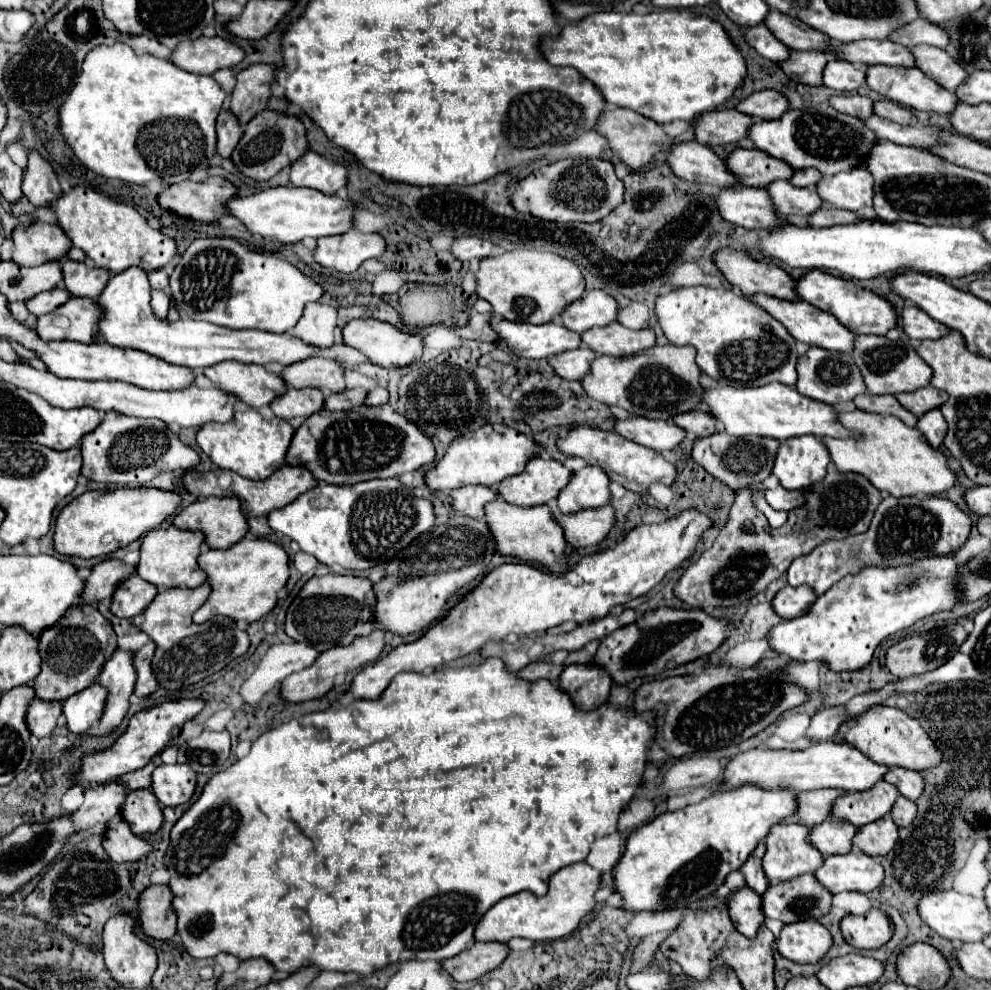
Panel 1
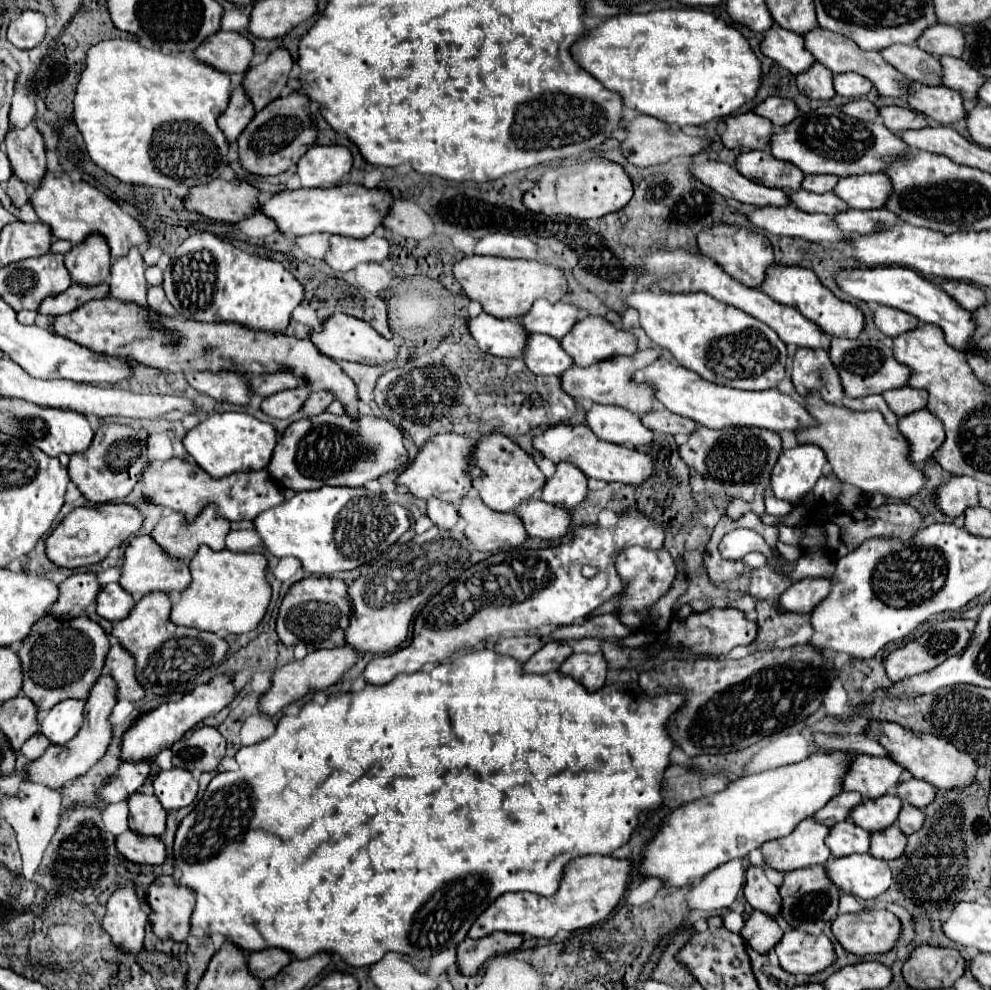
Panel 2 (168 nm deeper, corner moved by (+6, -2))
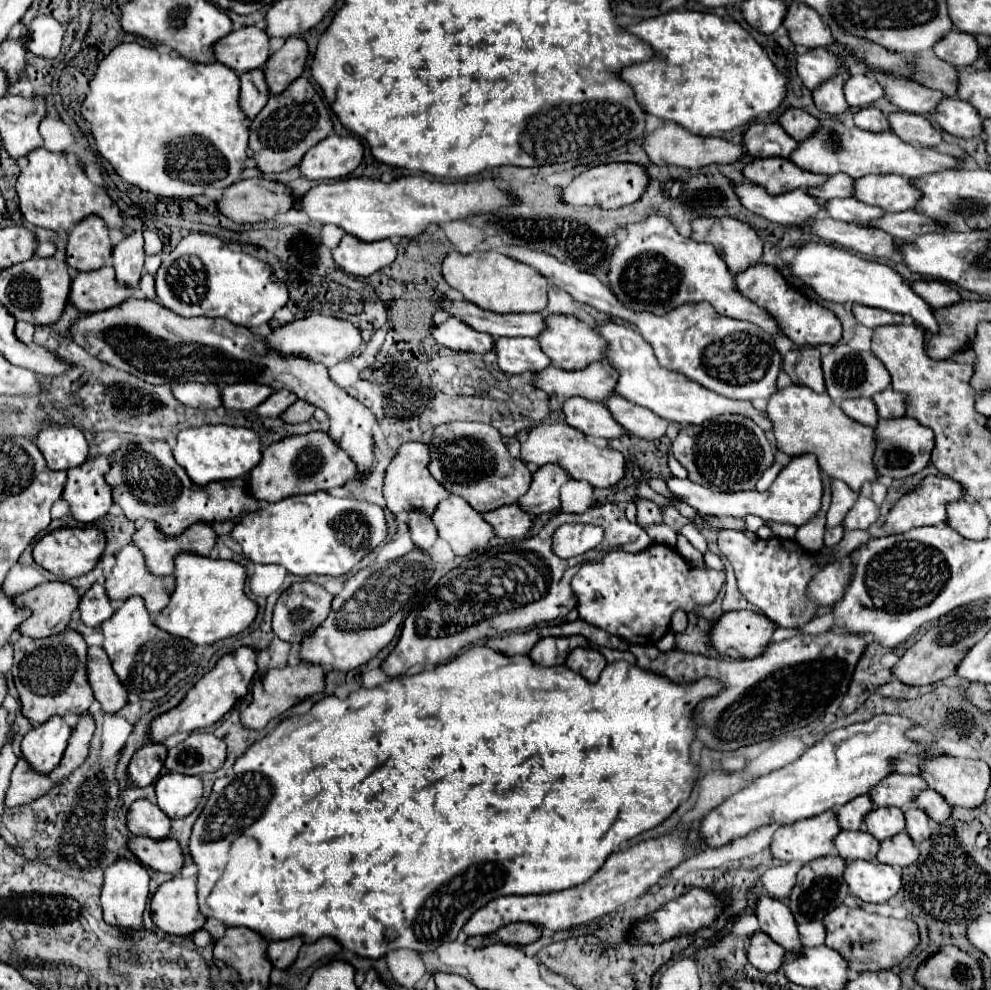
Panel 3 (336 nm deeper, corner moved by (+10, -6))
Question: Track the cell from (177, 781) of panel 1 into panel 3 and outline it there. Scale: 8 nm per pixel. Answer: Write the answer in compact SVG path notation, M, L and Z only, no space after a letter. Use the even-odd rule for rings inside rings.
M166 772L156 782L158 806L170 818L184 818L200 804L204 786L200 776L188 776L178 772Z

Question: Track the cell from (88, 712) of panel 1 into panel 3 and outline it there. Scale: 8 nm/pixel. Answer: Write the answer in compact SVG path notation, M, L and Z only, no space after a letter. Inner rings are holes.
M54 716L22 738L22 756L36 774L50 774L60 764L70 732L64 718Z

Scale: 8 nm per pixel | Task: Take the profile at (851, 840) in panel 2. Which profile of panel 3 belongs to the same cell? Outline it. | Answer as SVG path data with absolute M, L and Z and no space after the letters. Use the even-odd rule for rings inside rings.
M842 830L836 836L836 848L846 862L854 862L854 860L876 862L880 842L868 830L856 830L856 832Z

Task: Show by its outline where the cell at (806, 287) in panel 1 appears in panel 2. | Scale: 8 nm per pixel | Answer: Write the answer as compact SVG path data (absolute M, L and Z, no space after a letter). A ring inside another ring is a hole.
M772 266L766 272L766 280L762 284L762 290L776 302L782 302L786 306L794 306L800 310L808 320L818 324L828 336L832 338L858 338L864 330L864 314L858 306L836 298L812 270L798 268L798 266Z

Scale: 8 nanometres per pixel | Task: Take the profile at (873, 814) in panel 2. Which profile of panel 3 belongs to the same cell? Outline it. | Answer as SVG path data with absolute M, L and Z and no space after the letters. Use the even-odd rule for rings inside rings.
M874 808L866 820L866 830L880 842L906 832L906 818L900 808Z

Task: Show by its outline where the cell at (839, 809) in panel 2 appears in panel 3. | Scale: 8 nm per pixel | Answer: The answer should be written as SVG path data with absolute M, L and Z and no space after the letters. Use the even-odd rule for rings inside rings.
M868 794L864 796L858 796L854 798L852 802L844 804L840 810L838 810L838 820L840 820L840 826L844 830L860 830L862 824L864 824L864 816L874 808L872 800Z

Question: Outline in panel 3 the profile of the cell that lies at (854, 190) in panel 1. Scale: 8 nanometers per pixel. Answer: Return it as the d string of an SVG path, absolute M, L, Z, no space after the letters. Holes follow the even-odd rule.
M896 174L864 176L854 182L854 196L870 206L880 206L884 212L904 212L916 208L922 194L908 178Z

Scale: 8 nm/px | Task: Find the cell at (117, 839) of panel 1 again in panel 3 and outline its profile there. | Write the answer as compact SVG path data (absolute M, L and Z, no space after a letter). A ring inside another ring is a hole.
M134 836L134 838L130 838L128 846L144 866L150 866L152 870L158 870L158 872L174 874L184 864L182 848L180 848L178 840L174 840L174 838L152 840L152 838Z

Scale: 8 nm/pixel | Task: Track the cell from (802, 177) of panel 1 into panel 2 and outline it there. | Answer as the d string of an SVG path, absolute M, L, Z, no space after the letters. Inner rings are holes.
M804 176L802 180L802 188L804 190L812 190L816 188L818 194L822 192L830 192L838 182L838 176Z

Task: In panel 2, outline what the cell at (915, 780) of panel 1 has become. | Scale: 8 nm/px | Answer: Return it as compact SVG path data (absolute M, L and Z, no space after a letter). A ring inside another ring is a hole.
M908 778L898 784L896 794L902 802L908 802L908 804L914 804L916 808L922 808L934 800L934 786L924 780Z

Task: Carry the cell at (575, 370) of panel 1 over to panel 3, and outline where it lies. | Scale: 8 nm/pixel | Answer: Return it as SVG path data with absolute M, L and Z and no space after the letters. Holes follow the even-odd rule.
M500 336L494 342L494 350L498 354L498 366L508 374L540 372L550 366L550 358L532 336Z

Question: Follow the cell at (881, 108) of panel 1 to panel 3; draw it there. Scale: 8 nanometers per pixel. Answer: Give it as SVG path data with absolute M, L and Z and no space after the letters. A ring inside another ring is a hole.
M894 112L888 116L892 132L910 144L922 144L922 146L940 146L942 134L934 128L934 124L920 114L912 112Z

